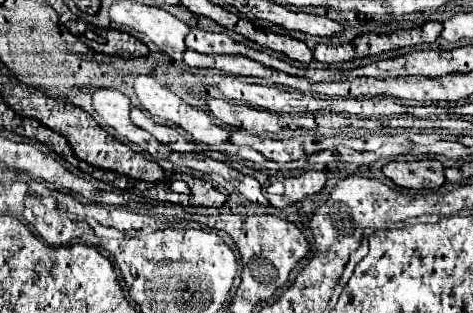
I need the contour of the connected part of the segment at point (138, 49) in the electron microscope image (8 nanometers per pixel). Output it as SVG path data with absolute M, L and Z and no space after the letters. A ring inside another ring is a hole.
M97 29L97 31L99 31L101 37L107 39L107 45L99 45L95 41L85 39L85 43L97 53L117 55L121 59L133 59L133 57L149 55L149 47L145 43L141 43L139 39L135 39L133 35L129 35L129 33L121 33L121 31L115 31L115 29L109 29L109 31Z

